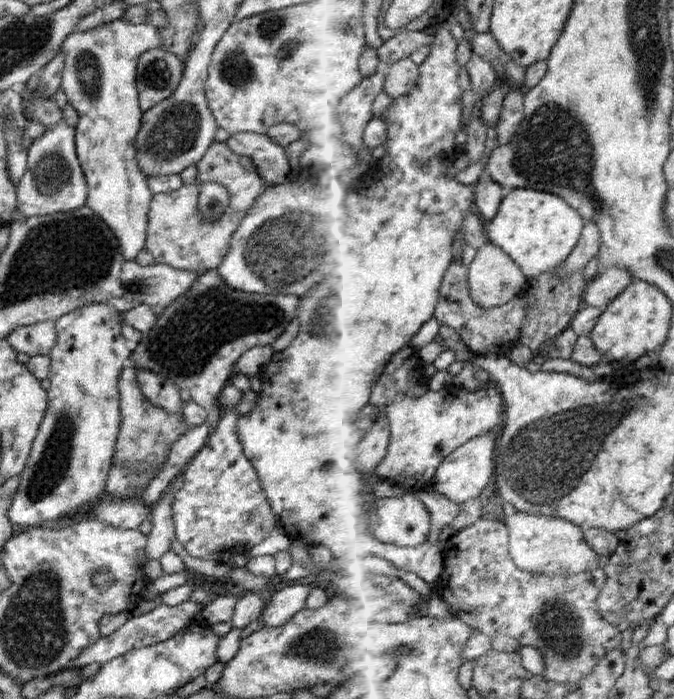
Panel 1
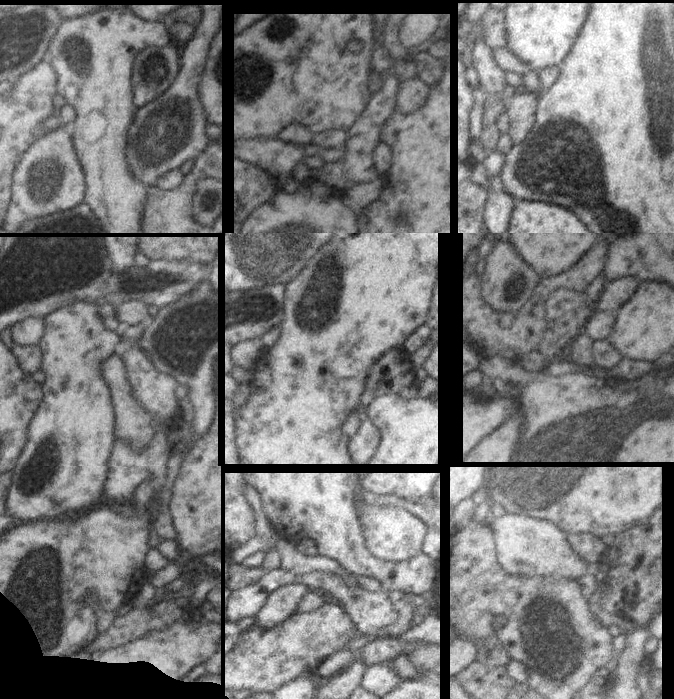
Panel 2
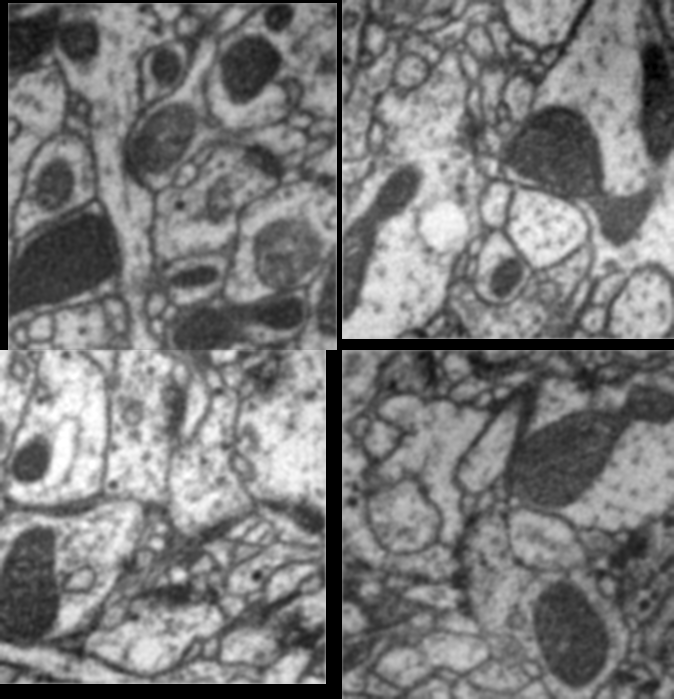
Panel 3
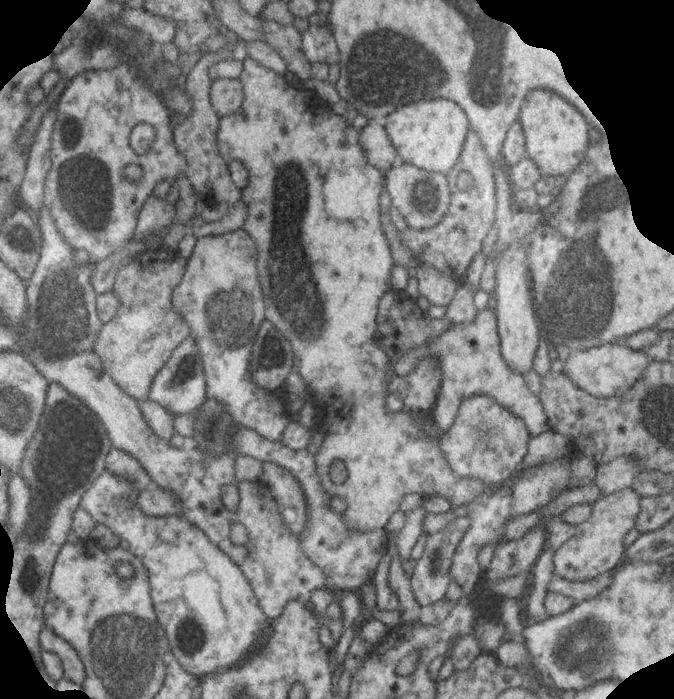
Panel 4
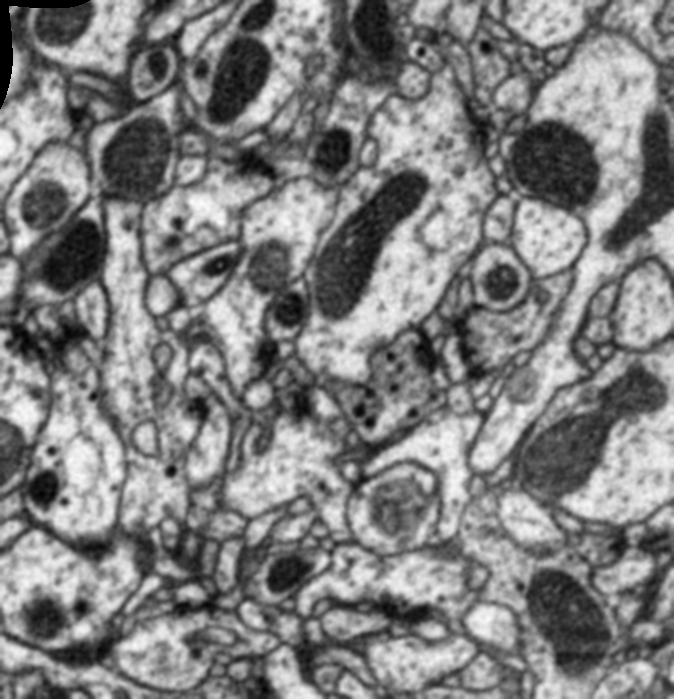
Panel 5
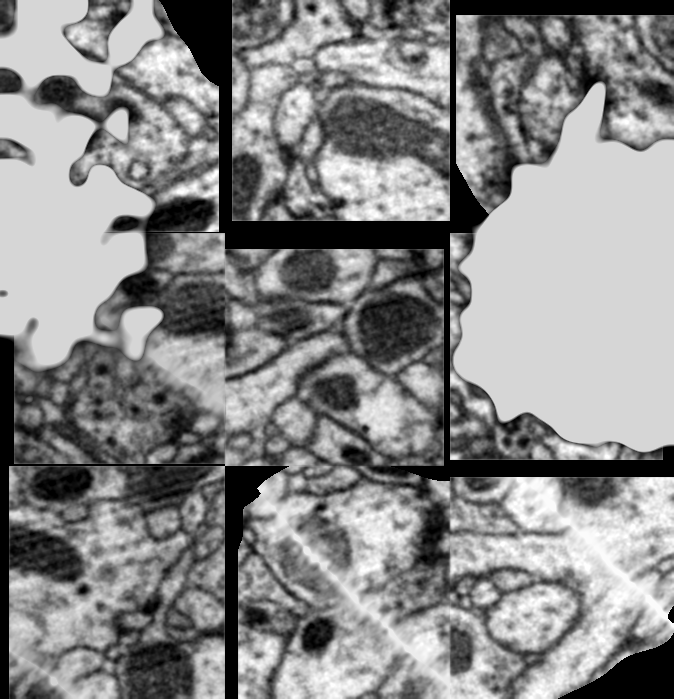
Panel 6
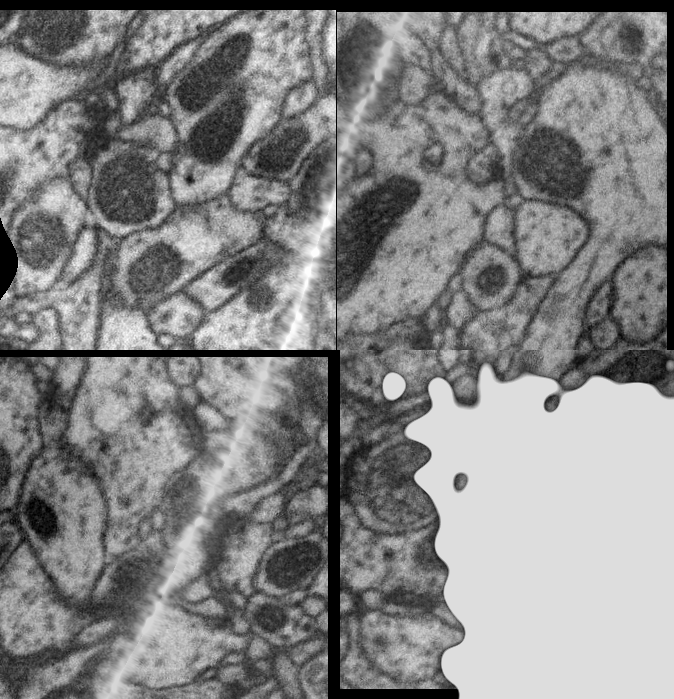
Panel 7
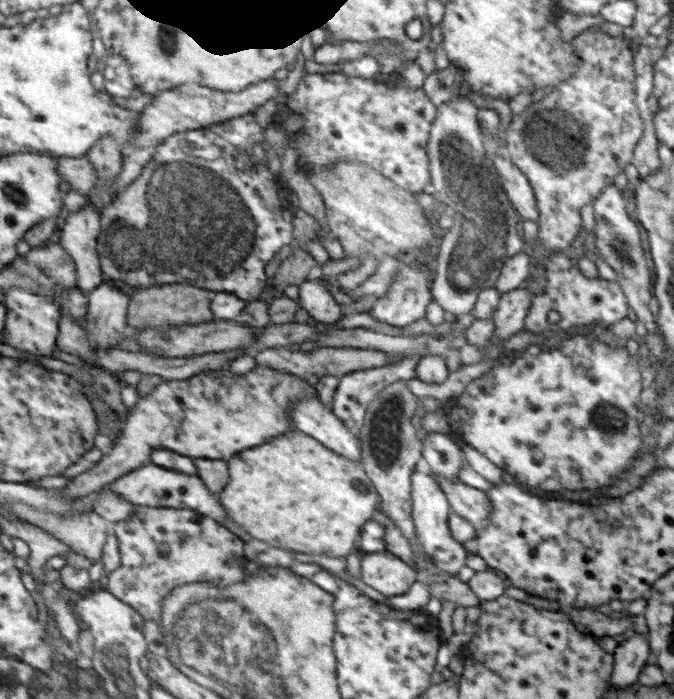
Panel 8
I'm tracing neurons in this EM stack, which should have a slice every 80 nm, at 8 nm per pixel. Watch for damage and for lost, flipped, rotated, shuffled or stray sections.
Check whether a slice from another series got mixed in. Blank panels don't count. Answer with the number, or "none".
8

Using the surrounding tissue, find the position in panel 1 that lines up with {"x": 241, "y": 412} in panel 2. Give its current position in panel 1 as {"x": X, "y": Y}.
{"x": 254, "y": 423}

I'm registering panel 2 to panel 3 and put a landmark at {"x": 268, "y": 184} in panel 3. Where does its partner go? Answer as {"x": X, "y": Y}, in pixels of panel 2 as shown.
{"x": 270, "y": 195}

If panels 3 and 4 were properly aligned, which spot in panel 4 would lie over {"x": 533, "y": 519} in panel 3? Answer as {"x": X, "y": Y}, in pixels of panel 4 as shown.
{"x": 593, "y": 363}

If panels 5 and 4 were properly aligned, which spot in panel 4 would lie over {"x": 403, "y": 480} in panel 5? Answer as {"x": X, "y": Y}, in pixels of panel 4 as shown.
{"x": 470, "y": 410}

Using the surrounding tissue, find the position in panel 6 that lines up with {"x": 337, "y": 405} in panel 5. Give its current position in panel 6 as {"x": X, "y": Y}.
{"x": 83, "y": 379}

